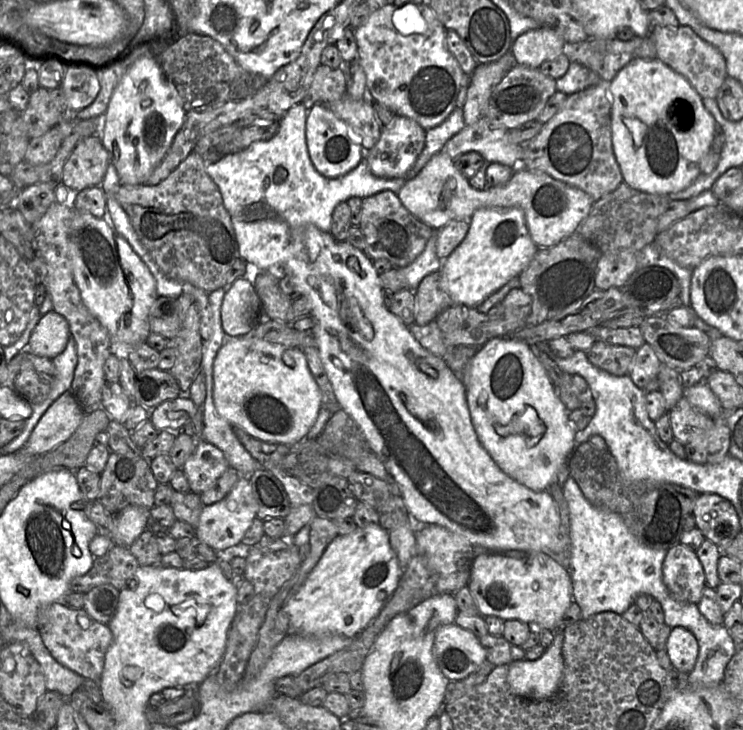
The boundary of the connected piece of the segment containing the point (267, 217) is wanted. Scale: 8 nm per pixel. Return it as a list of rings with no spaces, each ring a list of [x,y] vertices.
[[[303,102],[293,106],[280,120],[277,133],[267,141],[258,141],[205,165],[218,186],[223,204],[231,216],[239,256],[251,269],[278,270],[293,254],[292,231],[308,224],[330,232],[335,207],[351,197],[367,198],[382,191],[398,193],[409,181],[405,178],[381,178],[370,171],[365,158],[356,168],[338,178],[327,178],[314,167],[306,142],[308,108]]]

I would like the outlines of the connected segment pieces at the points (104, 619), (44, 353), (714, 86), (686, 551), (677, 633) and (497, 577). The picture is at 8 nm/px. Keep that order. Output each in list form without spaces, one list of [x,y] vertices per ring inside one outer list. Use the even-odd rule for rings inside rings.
[[[110,584],[99,585],[85,594],[83,609],[96,621],[108,625],[113,619],[120,591]]]
[[[50,310],[33,329],[28,351],[36,356],[53,359],[64,351],[70,337],[68,321],[59,313]]]
[[[652,25],[648,35],[655,44],[655,58],[685,77],[703,99],[717,97],[727,76],[727,70],[725,58],[715,46],[701,39],[688,26],[663,27]]]
[[[680,542],[669,548],[662,564],[662,578],[676,600],[694,604],[700,601],[705,574],[693,549]]]
[[[684,627],[671,628],[666,640],[665,651],[676,672],[689,674],[699,653],[699,645],[694,634]]]
[[[529,552],[521,558],[499,553],[480,554],[473,560],[468,586],[478,606],[479,614],[483,617],[497,616],[503,620],[518,619],[528,624],[536,623],[541,630],[559,630],[561,621],[573,601],[570,571],[545,552]]]

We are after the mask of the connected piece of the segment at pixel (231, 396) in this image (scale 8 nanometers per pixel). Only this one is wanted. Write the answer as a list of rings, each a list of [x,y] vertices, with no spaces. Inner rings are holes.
[[[251,335],[227,338],[213,364],[215,408],[230,425],[272,444],[301,441],[322,407],[322,393],[302,349],[270,343]]]

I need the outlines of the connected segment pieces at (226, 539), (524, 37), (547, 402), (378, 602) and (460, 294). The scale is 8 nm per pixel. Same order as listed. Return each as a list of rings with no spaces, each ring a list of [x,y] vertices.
[[[239,477],[229,493],[219,502],[202,508],[195,528],[198,542],[202,542],[217,552],[238,545],[257,515],[257,503],[253,496],[249,478]]]
[[[539,26],[521,34],[512,42],[510,51],[516,63],[530,68],[540,68],[547,60],[563,53],[565,41],[554,30]]]
[[[497,337],[491,339],[477,351],[472,360],[466,365],[462,373],[462,382],[466,387],[467,403],[471,421],[478,439],[499,467],[512,478],[534,491],[546,491],[552,483],[557,482],[561,467],[568,462],[570,456],[576,449],[576,432],[569,424],[568,410],[560,399],[543,363],[535,355],[530,345],[521,339],[514,339],[512,337]]]
[[[379,524],[357,527],[348,535],[338,535],[289,600],[286,613],[290,631],[303,636],[358,636],[389,601],[403,571],[390,545],[389,531]]]
[[[482,208],[469,220],[469,231],[462,243],[443,260],[440,274],[443,290],[453,304],[476,308],[487,297],[499,290],[512,278],[519,276],[528,266],[538,247],[531,239],[524,213],[519,208]]]

